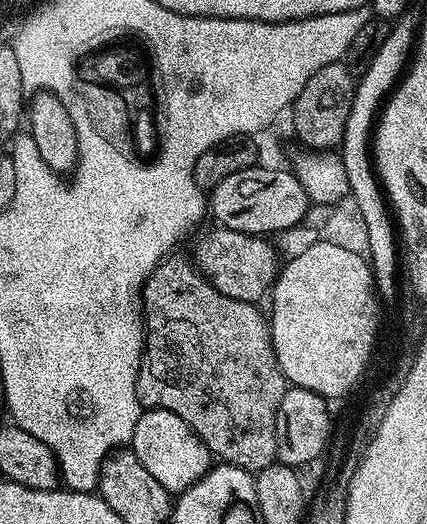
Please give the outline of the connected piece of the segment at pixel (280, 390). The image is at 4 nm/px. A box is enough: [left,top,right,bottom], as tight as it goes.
[135,255,289,475]

